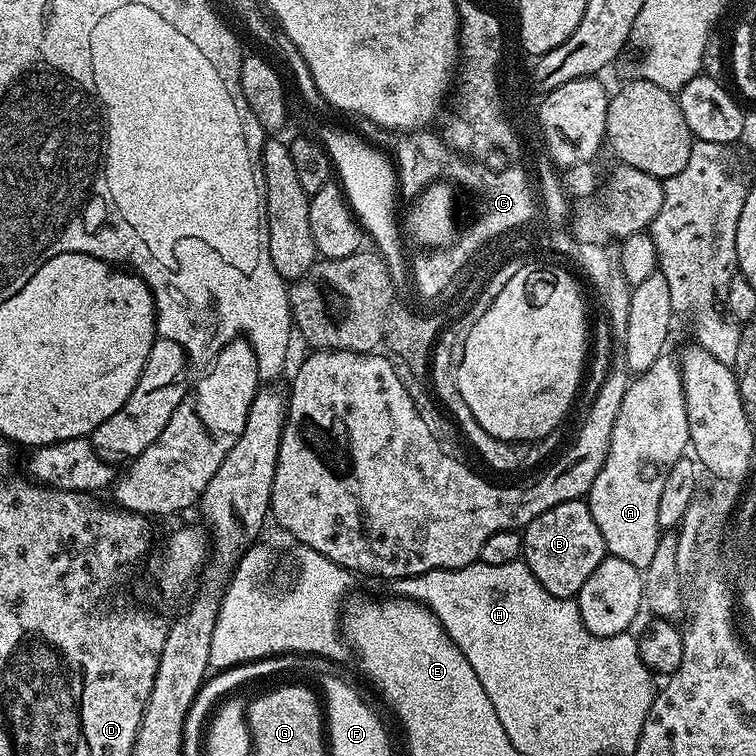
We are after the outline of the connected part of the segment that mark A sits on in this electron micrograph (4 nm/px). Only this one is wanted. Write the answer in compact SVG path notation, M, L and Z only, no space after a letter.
M665 354L658 358L658 362L654 362L654 366L650 366L650 370L639 373L629 383L622 398L622 410L618 410L618 418L614 422L614 434L610 436L606 462L602 470L598 470L598 478L594 478L594 486L590 486L586 497L590 514L594 514L598 530L602 530L607 555L622 558L622 562L630 562L630 566L641 570L650 566L662 535L658 522L658 498L662 494L662 485L666 483L666 474L670 474L670 466L682 459L689 448L680 362L675 355Z

